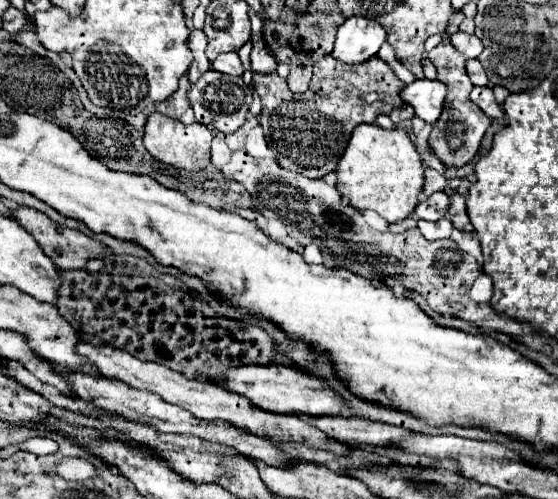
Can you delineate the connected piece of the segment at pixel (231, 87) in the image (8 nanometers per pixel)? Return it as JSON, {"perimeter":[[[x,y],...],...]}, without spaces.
{"perimeter":[[[206,71],[188,91],[190,107],[194,109],[196,121],[202,125],[210,125],[222,133],[234,133],[246,121],[248,107],[252,103],[252,91],[242,81],[242,77],[222,75],[218,71]]]}

